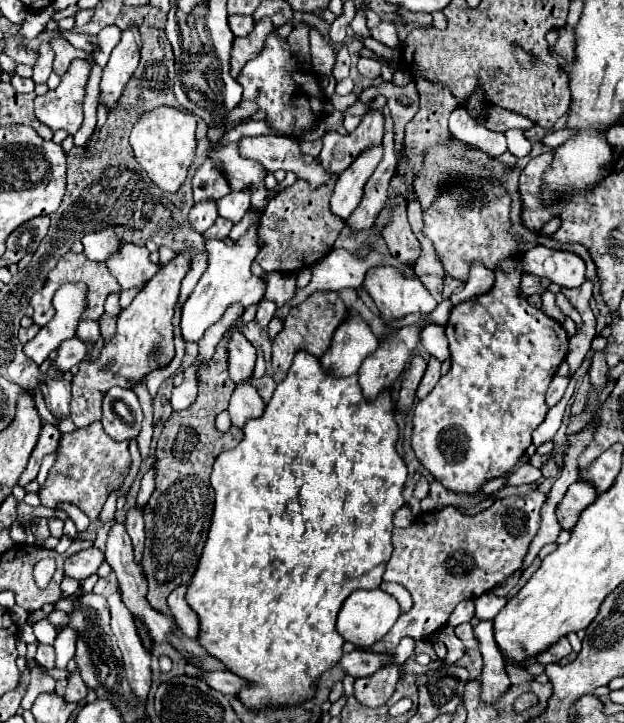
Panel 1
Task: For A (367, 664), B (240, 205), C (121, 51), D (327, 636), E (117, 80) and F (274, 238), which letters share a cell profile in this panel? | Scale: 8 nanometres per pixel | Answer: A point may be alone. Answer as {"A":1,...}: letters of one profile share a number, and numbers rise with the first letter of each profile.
{"A":1,"B":2,"C":3,"D":4,"E":3,"F":5}

